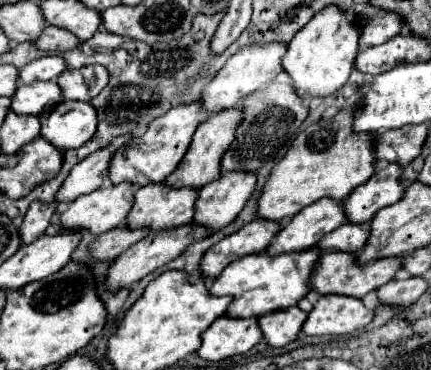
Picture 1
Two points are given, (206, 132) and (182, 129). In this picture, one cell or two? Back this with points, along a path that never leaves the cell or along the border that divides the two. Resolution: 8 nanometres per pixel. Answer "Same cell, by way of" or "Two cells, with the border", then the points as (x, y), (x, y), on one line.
Two cells, with the border (165, 182), (165, 179), (173, 173), (181, 159), (185, 156), (185, 153), (189, 150), (197, 127), (209, 118), (209, 114)

